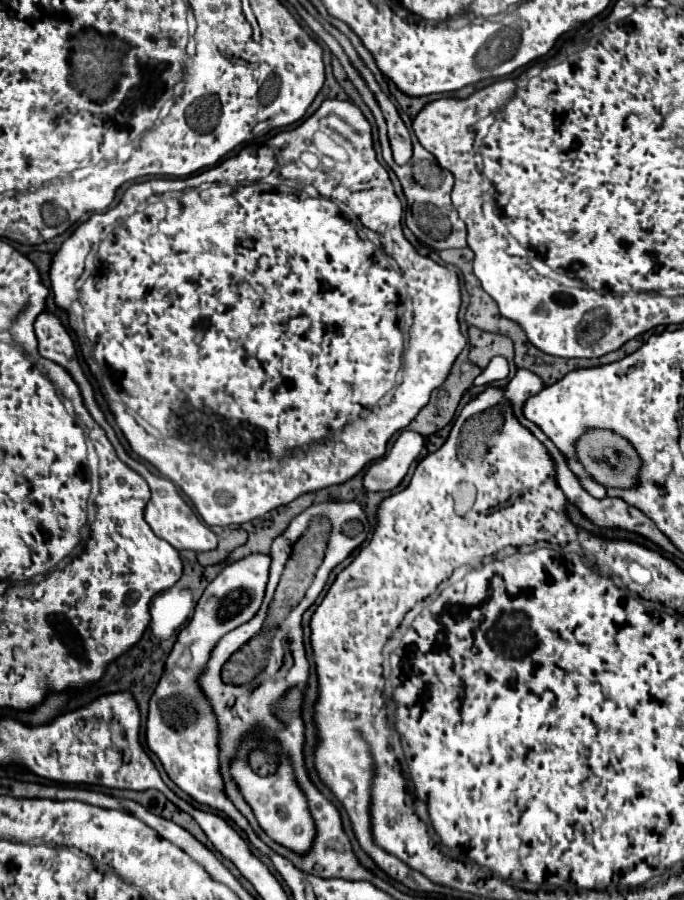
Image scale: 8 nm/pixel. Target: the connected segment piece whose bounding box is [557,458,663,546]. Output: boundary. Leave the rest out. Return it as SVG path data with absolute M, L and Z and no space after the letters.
M563 458L563 462L565 462L565 466L559 466L557 468L557 478L559 478L559 486L561 486L561 490L565 492L565 496L569 498L569 502L571 504L575 504L593 524L597 524L597 526L607 526L607 528L623 528L623 530L631 530L631 532L637 532L637 534L641 534L641 536L645 536L645 538L649 538L651 542L655 542L657 546L661 546L661 538L663 538L663 534L661 534L661 530L655 526L655 522L651 522L651 518L647 518L639 508L635 508L635 506L629 506L627 502L621 502L621 498L603 498L603 500L595 500L591 494L587 494L587 492L583 492L583 488L581 488L581 482L579 482L579 478L569 470L569 466L567 466L567 460Z

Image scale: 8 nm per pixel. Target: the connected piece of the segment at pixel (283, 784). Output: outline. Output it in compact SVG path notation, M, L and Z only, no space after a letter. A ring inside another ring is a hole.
M249 736L243 740L243 746L239 748L239 758L233 764L231 774L241 788L241 794L245 796L249 806L253 808L259 824L275 842L279 842L291 850L299 850L299 852L309 850L313 844L313 838L315 838L315 824L313 824L313 818L307 808L307 798L295 782L291 764L283 758L281 768L273 776L259 776L251 768L247 768L245 750L249 750Z

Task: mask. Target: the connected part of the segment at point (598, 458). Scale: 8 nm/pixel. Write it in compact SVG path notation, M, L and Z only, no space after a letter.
M589 430L577 442L577 456L599 484L605 484L605 486L633 486L635 484L635 478L639 472L639 458L627 440L611 432Z

